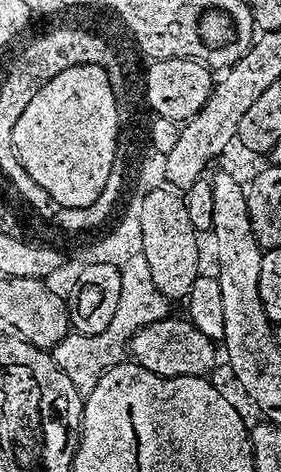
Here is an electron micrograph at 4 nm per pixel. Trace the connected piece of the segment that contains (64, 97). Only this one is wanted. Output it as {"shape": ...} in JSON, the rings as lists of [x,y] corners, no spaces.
{"shape":[[[75,65],[58,75],[54,75],[26,103],[26,111],[18,119],[16,130],[16,154],[30,171],[30,179],[38,187],[50,193],[51,198],[64,208],[84,207],[98,199],[109,178],[111,164],[114,163],[117,141],[121,140],[122,130],[118,123],[118,109],[112,90],[112,78],[101,65]]]}

